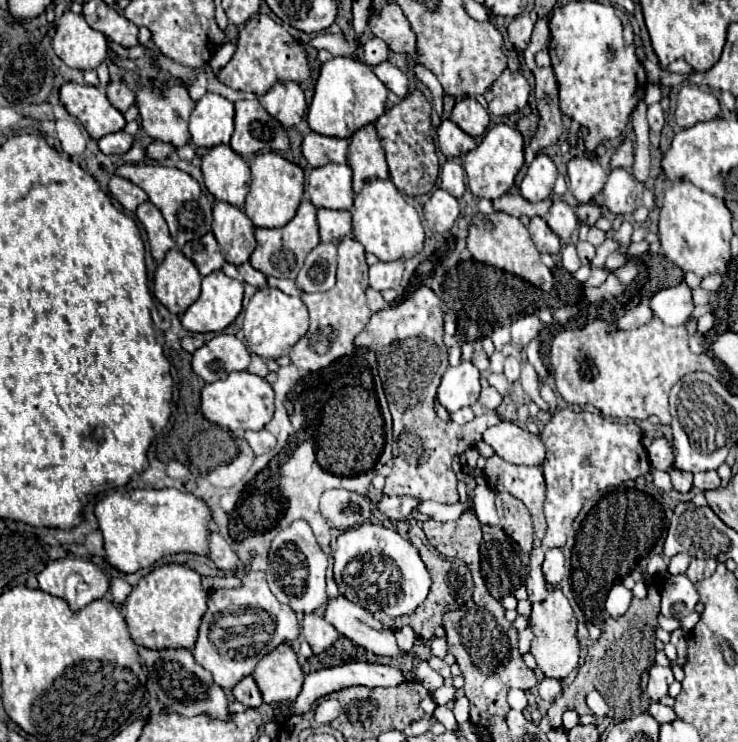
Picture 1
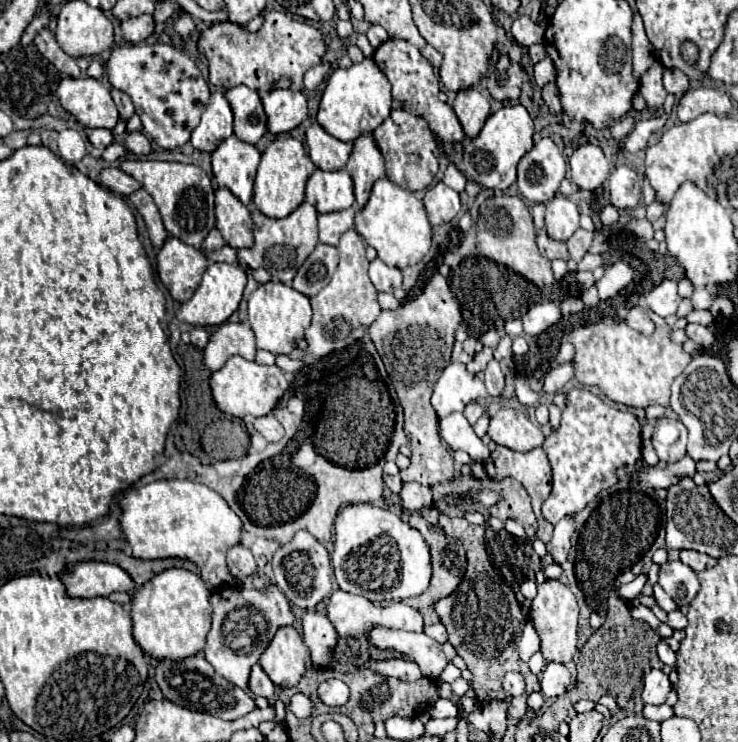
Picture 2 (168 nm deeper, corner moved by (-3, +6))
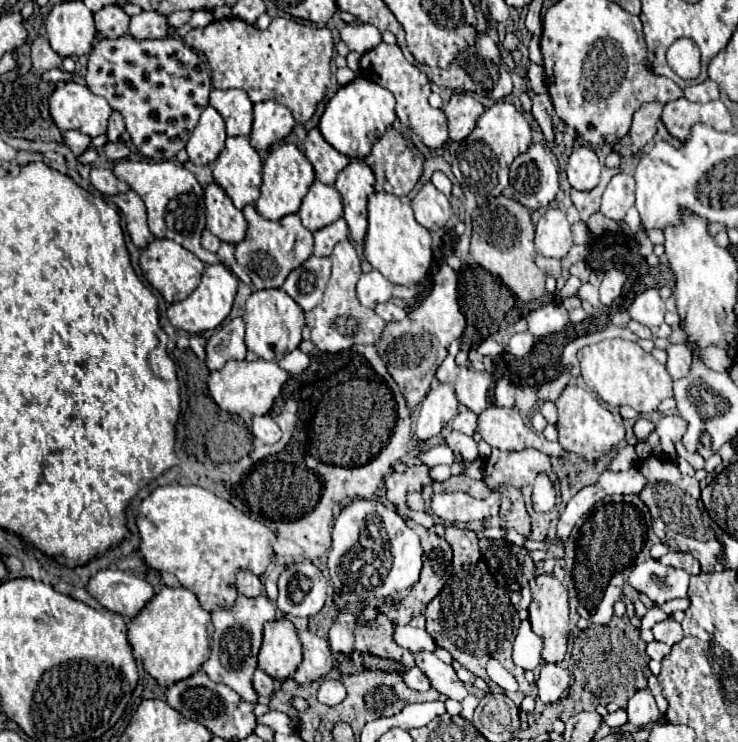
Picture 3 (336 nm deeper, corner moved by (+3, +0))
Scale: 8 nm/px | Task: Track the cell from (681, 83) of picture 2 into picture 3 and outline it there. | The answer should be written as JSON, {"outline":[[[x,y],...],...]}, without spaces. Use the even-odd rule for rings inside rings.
{"outline":[[[704,80],[702,84],[688,86],[684,90],[684,98],[688,98],[690,102],[710,102],[710,100],[716,100],[718,96],[720,96],[718,84],[712,80]]]}

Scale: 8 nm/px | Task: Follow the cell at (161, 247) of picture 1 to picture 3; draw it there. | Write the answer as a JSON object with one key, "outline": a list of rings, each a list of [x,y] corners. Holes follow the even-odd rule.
{"outline":[[[132,190],[126,192],[126,194],[116,194],[116,196],[112,196],[112,200],[114,200],[114,204],[120,208],[120,212],[126,218],[126,226],[128,226],[128,234],[130,234],[132,242],[138,248],[144,250],[150,244],[150,240],[152,240],[144,202]]]}

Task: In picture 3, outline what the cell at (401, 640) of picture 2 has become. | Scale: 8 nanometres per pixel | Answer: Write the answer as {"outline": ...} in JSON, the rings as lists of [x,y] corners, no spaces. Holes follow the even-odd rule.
{"outline":[[[414,652],[416,666],[428,676],[430,686],[436,688],[440,694],[446,694],[452,700],[462,702],[468,694],[466,686],[456,678],[456,672],[450,664],[444,664],[436,658],[434,652]]]}

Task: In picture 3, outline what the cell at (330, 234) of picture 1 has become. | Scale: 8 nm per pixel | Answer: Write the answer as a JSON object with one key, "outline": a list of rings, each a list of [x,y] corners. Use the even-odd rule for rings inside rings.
{"outline":[[[344,218],[320,228],[314,232],[314,254],[316,256],[330,256],[332,248],[348,238],[348,224]]]}

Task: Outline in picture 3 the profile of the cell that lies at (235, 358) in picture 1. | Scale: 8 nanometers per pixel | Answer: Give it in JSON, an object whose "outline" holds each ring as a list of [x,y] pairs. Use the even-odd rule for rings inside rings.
{"outline":[[[234,318],[232,322],[220,326],[206,344],[206,366],[208,370],[220,370],[228,360],[244,360],[244,322]]]}

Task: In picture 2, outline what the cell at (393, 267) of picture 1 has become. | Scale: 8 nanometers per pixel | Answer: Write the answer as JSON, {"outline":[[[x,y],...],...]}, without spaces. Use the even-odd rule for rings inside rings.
{"outline":[[[376,258],[370,262],[370,280],[378,292],[394,292],[402,284],[402,274],[398,268],[390,268]]]}

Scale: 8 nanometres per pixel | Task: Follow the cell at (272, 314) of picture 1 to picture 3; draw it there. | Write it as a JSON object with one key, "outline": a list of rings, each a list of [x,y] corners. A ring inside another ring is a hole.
{"outline":[[[256,290],[246,302],[246,346],[250,352],[258,354],[262,360],[278,362],[288,352],[296,350],[302,342],[302,328],[304,328],[304,312],[302,308],[282,290]]]}

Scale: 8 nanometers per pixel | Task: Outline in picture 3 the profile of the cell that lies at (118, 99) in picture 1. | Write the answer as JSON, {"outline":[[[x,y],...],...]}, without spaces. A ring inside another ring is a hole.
{"outline":[[[112,112],[112,116],[110,116],[110,124],[108,124],[108,132],[106,132],[106,136],[108,136],[108,140],[110,142],[116,142],[118,138],[120,138],[120,134],[124,132],[124,118],[120,116],[120,112]]]}

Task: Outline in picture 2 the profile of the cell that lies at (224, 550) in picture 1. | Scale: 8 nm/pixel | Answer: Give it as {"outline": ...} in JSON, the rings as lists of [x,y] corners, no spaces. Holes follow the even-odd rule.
{"outline":[[[234,546],[228,554],[228,566],[236,578],[246,578],[256,572],[256,560],[246,546]]]}

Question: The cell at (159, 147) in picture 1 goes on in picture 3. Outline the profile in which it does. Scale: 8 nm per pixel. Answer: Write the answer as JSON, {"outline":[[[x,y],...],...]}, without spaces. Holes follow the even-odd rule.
{"outline":[[[106,142],[106,146],[104,146],[104,156],[106,156],[108,160],[112,160],[112,162],[124,160],[124,158],[130,156],[130,148],[128,148],[126,144],[122,144],[122,142]]]}

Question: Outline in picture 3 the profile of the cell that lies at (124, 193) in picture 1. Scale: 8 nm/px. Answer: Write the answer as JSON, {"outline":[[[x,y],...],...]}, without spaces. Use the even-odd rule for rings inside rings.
{"outline":[[[92,168],[90,172],[90,182],[96,190],[100,190],[104,196],[114,196],[120,192],[128,192],[128,184],[118,180],[112,170],[108,168]]]}

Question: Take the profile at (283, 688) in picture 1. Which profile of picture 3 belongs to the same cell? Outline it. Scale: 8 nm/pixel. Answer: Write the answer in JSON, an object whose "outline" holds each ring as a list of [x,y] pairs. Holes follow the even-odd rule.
{"outline":[[[274,620],[264,624],[264,640],[258,654],[258,666],[272,678],[292,678],[302,660],[302,644],[296,636],[294,624],[288,620]]]}

